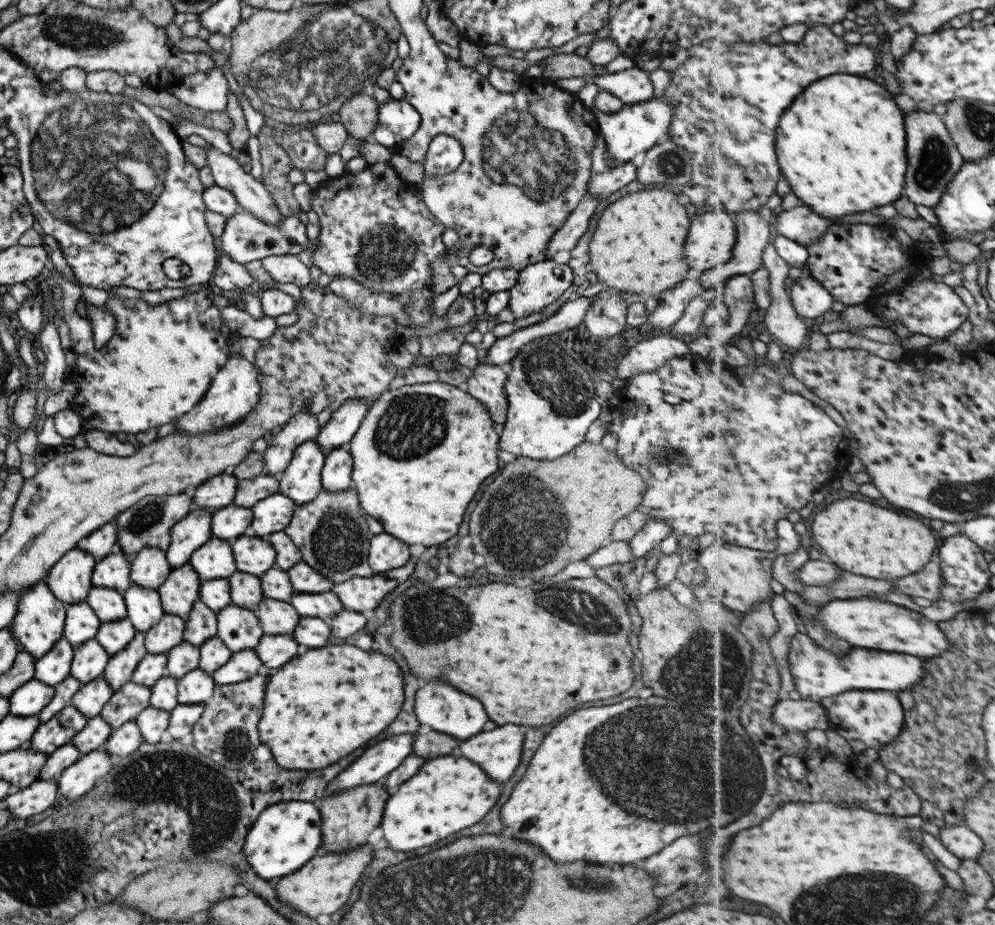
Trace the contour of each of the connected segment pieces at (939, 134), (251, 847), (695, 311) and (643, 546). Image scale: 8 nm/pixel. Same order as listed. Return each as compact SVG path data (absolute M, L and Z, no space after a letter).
M911 112L905 118L909 170L904 194L909 196L915 205L923 205L933 210L942 202L944 190L962 170L965 161L945 124L944 113Z
M279 802L265 808L243 842L243 856L255 876L263 880L278 880L299 870L320 851L321 822L317 804L311 802Z
M712 289L702 291L693 297L684 308L682 315L675 324L671 325L670 335L691 336L699 335L702 332L702 318L707 305L711 302L723 302L724 289Z
M649 518L647 522L627 541L631 547L631 559L643 556L651 548L658 548L659 542L671 534L665 519Z

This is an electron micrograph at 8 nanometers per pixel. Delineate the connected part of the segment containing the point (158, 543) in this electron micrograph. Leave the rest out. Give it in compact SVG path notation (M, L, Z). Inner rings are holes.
M181 492L179 494L163 494L163 496L144 496L133 506L120 512L115 520L115 534L118 534L120 552L128 558L138 550L149 546L157 550L167 550L169 546L171 527L179 522L192 509L192 497Z

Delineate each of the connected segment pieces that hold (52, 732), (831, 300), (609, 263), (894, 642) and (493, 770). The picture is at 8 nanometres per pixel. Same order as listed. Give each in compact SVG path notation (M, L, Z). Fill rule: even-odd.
M73 706L61 708L53 714L47 722L42 722L35 727L33 735L26 746L33 752L40 752L46 758L59 746L67 744L86 723L87 718Z
M813 278L797 280L790 290L797 313L809 318L824 318L835 304L835 297L823 284Z
M664 189L640 190L627 194L601 212L593 238L588 242L589 269L595 273L600 284L615 288L615 292L633 294L644 299L669 291L669 288L676 288L677 282L687 276L687 266L683 262L683 240L687 228L687 214L683 206L677 204L675 194Z
M835 599L825 608L821 607L819 614L815 617L826 630L841 638L849 638L855 646L863 648L879 648L887 652L905 652L913 656L930 659L941 656L952 648L949 644L947 633L937 622L931 622L915 610L909 610L905 606L897 606L893 602L883 600L839 600Z
M503 724L489 732L479 732L477 736L471 736L469 740L460 741L453 754L475 762L493 782L502 783L511 777L519 759L521 759L523 737L525 737L524 729L520 725Z

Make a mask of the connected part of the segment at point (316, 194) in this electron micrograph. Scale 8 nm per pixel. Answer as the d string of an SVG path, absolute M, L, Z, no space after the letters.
M389 163L367 164L367 168L358 174L345 171L338 178L330 178L323 186L310 190L310 200L311 210L319 217L319 234L315 240L307 240L307 248L301 250L300 257L307 266L314 264L329 277L349 277L371 292L396 294L406 299L411 291L428 289L431 263L437 255L445 257L449 268L457 264L461 244L455 242L449 248L445 246L441 235L446 228L425 209L421 190L403 184Z

